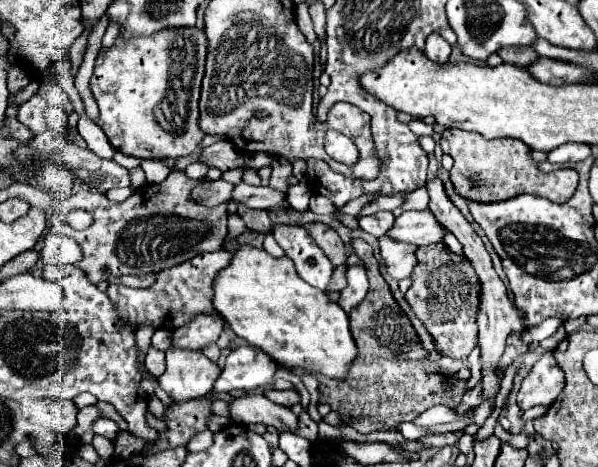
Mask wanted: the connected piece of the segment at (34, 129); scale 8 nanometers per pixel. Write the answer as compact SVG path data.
M33 96L29 102L25 102L21 108L19 108L19 114L17 114L17 120L27 126L31 130L33 136L39 136L41 132L47 130L45 126L45 120L43 120L43 108L47 106L47 102L41 98L41 96Z

